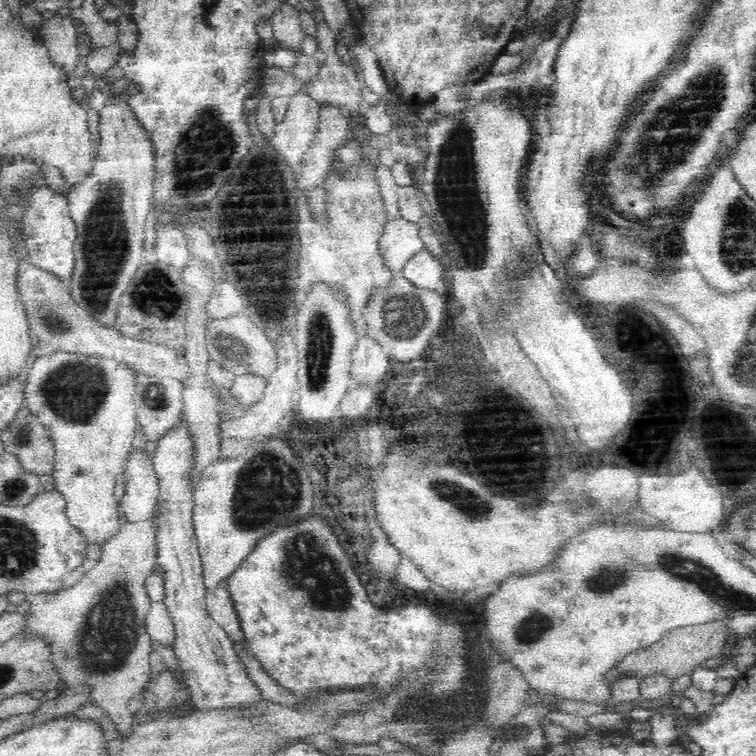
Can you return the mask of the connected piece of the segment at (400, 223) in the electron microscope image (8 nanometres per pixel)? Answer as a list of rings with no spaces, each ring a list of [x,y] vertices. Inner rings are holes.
[[[401,218],[387,222],[379,240],[382,264],[391,274],[398,274],[402,266],[422,248],[416,224],[410,224]]]

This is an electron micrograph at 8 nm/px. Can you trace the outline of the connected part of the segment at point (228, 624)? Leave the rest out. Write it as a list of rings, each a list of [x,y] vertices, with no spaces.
[[[220,582],[215,589],[206,591],[205,607],[211,616],[211,620],[225,630],[230,640],[234,643],[242,642],[247,646],[247,642],[243,640],[243,632],[232,599],[224,586],[224,582]]]

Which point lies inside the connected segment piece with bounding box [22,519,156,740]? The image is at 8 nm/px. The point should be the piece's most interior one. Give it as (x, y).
(96, 628)

